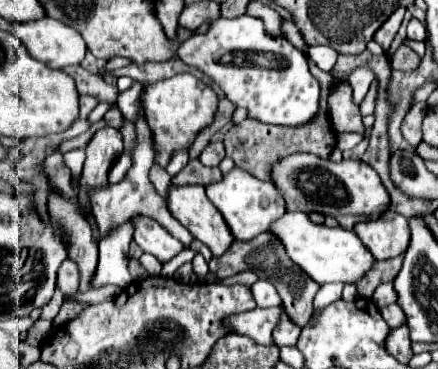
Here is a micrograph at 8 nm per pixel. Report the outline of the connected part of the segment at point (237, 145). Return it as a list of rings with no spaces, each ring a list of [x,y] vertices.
[[[312,60],[308,64],[310,64],[312,76],[316,76],[318,82],[322,84],[322,114],[318,114],[318,118],[314,122],[310,122],[310,126],[298,126],[298,128],[266,126],[262,122],[250,120],[250,118],[232,126],[224,136],[224,148],[226,148],[226,156],[232,158],[238,168],[250,172],[256,178],[270,180],[270,166],[274,164],[274,160],[284,158],[288,154],[312,152],[312,154],[318,154],[320,158],[328,158],[328,154],[332,152],[332,148],[336,144],[336,136],[334,136],[334,132],[330,130],[330,124],[328,124],[328,108],[326,108],[326,96],[328,96],[330,86],[332,86],[332,74],[322,72]]]

